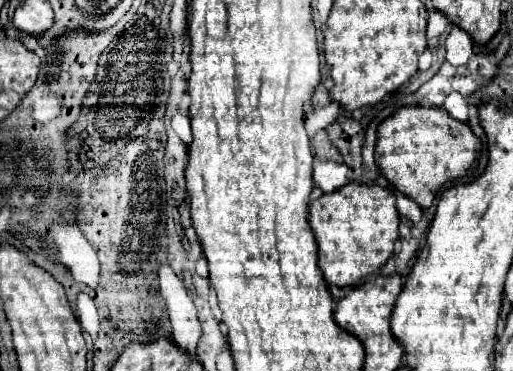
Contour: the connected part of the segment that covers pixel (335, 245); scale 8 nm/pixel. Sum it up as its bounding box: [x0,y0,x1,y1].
[309,183,399,287]

